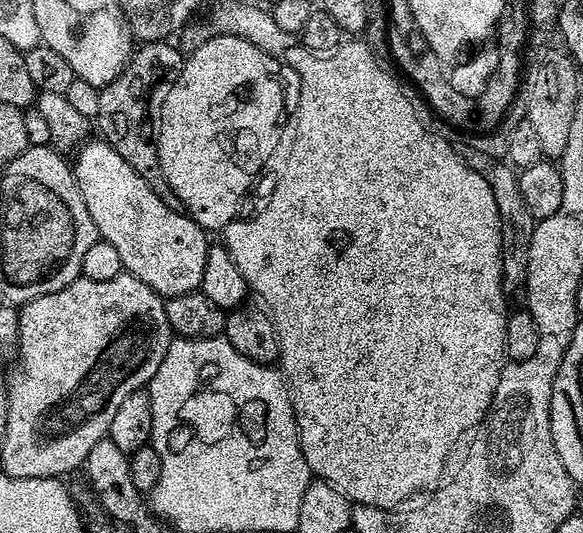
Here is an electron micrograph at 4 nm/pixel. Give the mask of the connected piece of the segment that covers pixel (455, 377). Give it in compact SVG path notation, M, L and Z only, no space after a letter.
M364 40L345 41L331 54L313 54L302 44L297 44L294 48L287 50L282 58L285 63L288 61L292 65L293 72L300 77L300 111L296 114L296 139L292 142L292 151L289 152L288 163L284 166L285 174L281 176L276 191L269 196L264 210L258 211L253 218L248 218L245 222L243 220L231 222L222 232L222 244L228 249L228 254L234 260L234 264L238 264L238 272L242 272L249 291L261 298L259 301L263 303L268 313L272 315L273 322L276 323L276 331L280 337L278 362L290 387L292 410L296 414L296 427L300 433L302 456L306 456L306 464L311 468L313 475L319 481L330 483L335 490L347 496L349 502L357 506L394 510L403 507L407 503L404 501L414 497L419 490L429 489L428 491L431 491L445 477L444 465L453 457L448 446L452 446L452 442L456 442L456 434L460 434L460 430L472 426L472 422L476 422L476 418L480 418L480 410L485 411L489 408L492 386L496 383L496 366L500 366L500 338L506 338L506 324L510 313L510 302L506 297L502 280L502 256L500 255L502 252L502 228L498 216L498 204L494 200L494 192L490 192L490 184L486 184L484 177L478 174L474 168L468 166L459 149L455 150L446 139L439 138L440 134L437 131L417 128L416 124L421 115L416 110L413 99L404 95L403 88L396 83L397 75L395 73L392 75L386 67L380 66L381 59Z

